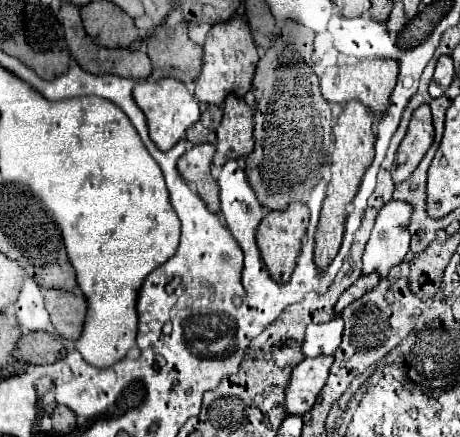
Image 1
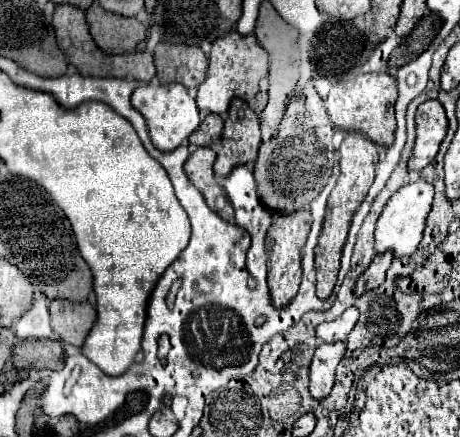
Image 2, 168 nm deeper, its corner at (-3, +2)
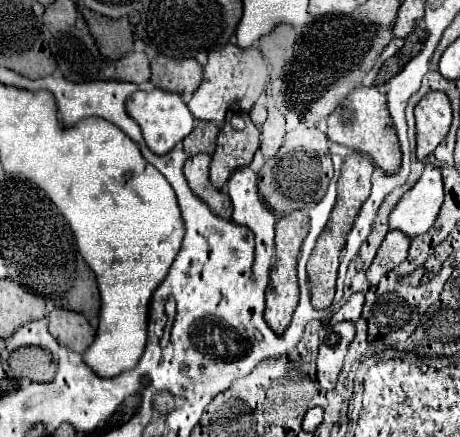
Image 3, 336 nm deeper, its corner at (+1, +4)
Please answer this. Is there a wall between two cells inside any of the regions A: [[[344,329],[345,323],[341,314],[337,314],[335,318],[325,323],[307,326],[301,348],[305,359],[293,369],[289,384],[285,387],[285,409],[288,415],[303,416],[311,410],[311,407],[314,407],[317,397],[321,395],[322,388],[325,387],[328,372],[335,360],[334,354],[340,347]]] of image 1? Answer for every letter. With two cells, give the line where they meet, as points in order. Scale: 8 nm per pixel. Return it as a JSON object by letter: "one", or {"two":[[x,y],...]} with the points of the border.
{"A":{"two":[[333,354],[319,355],[305,357]]}}

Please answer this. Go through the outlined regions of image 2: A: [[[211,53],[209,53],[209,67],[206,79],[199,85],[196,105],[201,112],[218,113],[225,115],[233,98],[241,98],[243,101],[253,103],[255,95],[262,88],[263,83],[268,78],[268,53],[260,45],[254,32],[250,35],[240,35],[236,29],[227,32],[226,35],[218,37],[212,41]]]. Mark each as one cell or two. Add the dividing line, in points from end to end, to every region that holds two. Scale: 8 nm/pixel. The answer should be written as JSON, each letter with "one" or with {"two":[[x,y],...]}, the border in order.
{"A":"one"}

